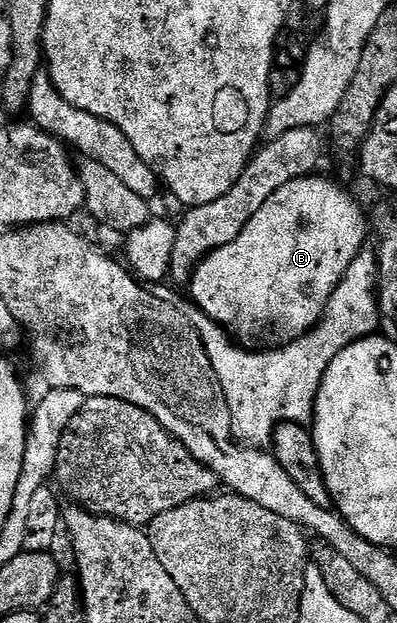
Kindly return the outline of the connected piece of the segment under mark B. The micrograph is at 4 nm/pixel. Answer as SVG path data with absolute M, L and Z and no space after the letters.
M320 173L306 175L302 179L292 179L286 185L282 185L282 189L278 189L278 193L274 193L274 197L270 197L270 201L266 201L266 205L262 205L262 209L258 209L258 213L254 213L254 217L250 217L246 229L242 229L242 233L238 233L238 237L234 241L222 245L217 251L210 252L202 262L196 264L196 269L190 276L192 299L196 302L195 306L199 310L205 311L219 327L224 328L229 336L235 337L237 340L257 339L260 342L257 344L260 345L293 343L294 340L312 330L316 322L322 318L334 289L338 289L338 281L342 281L342 277L346 273L346 269L350 269L350 263L354 261L354 257L358 257L360 252L365 250L367 243L364 242L367 241L368 235L370 239L370 223L369 220L368 223L364 220L364 211L360 208L359 201L350 192L343 191L334 180L323 179Z

